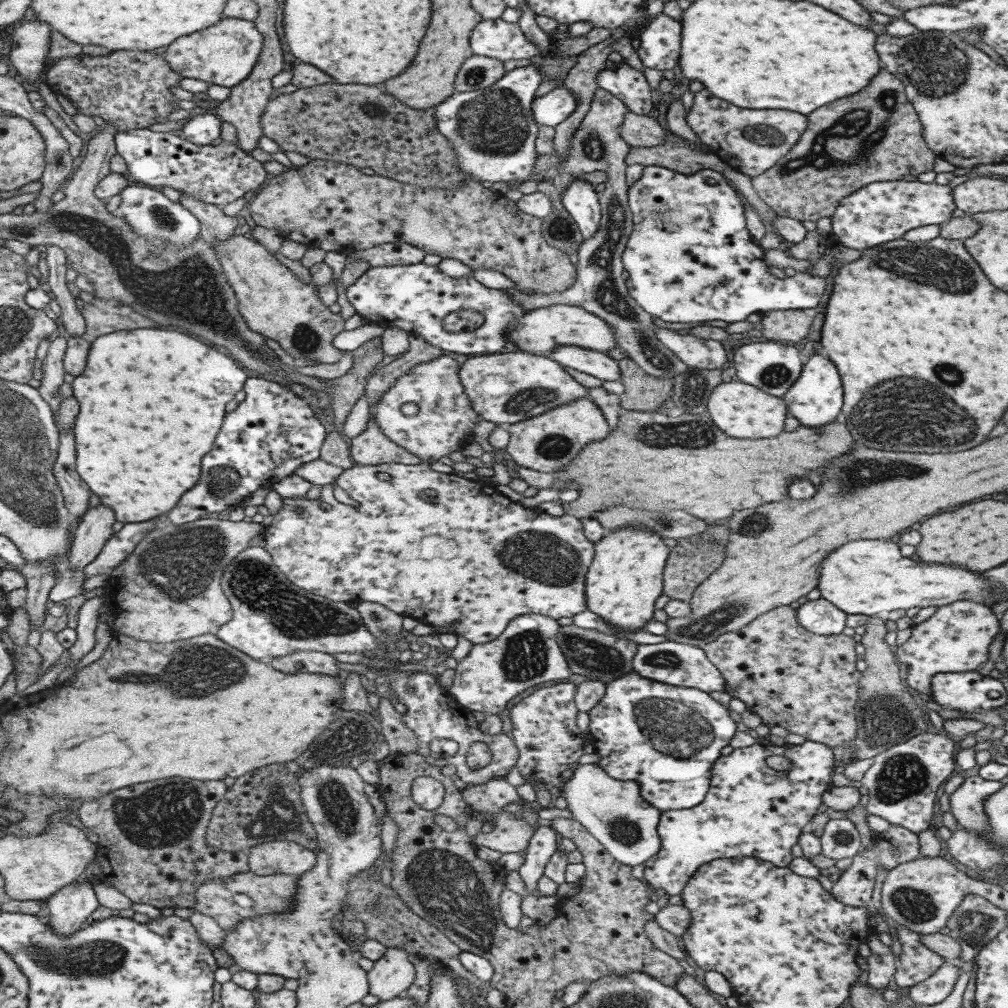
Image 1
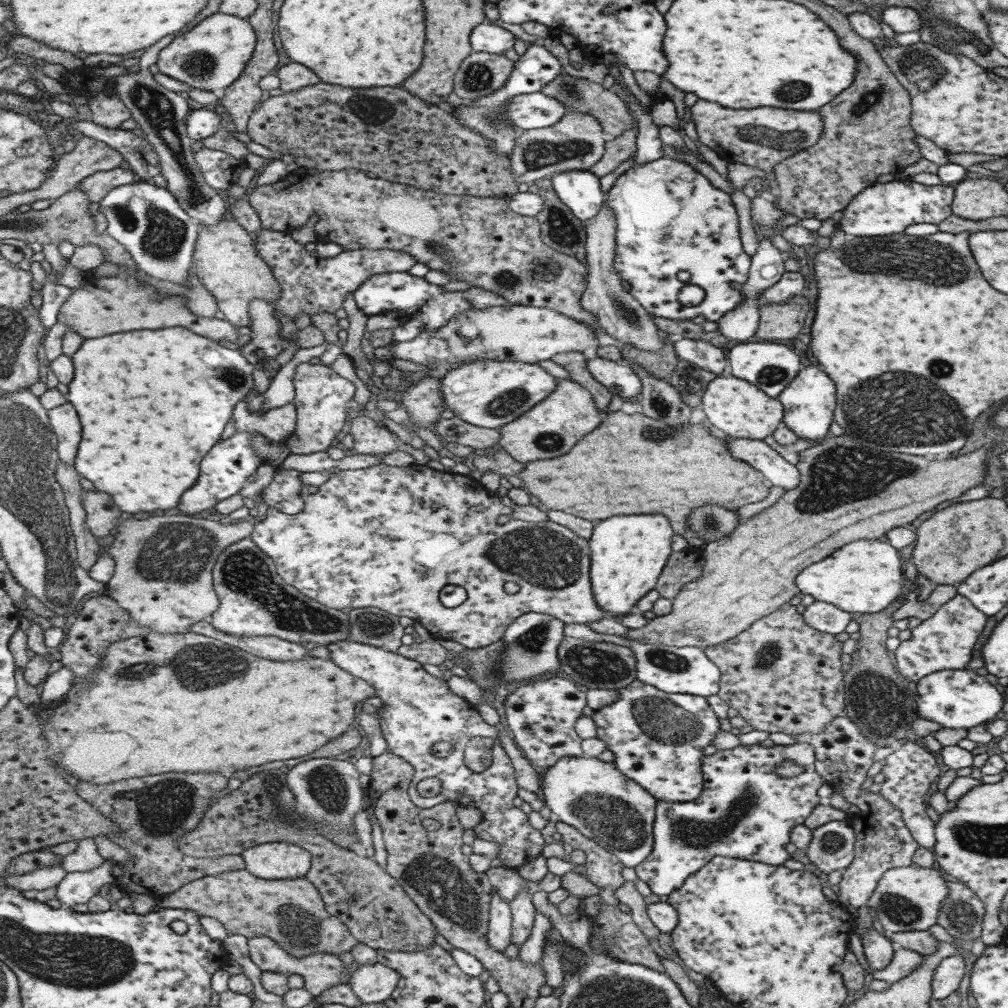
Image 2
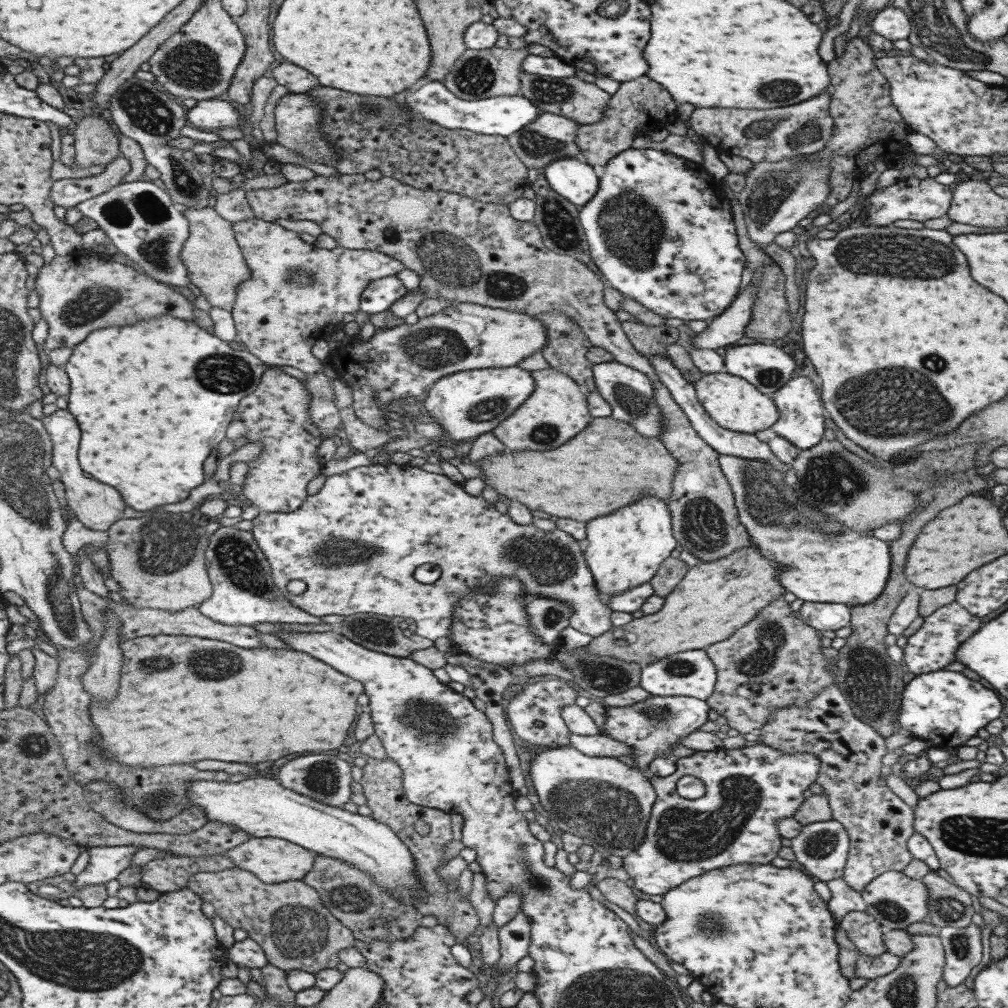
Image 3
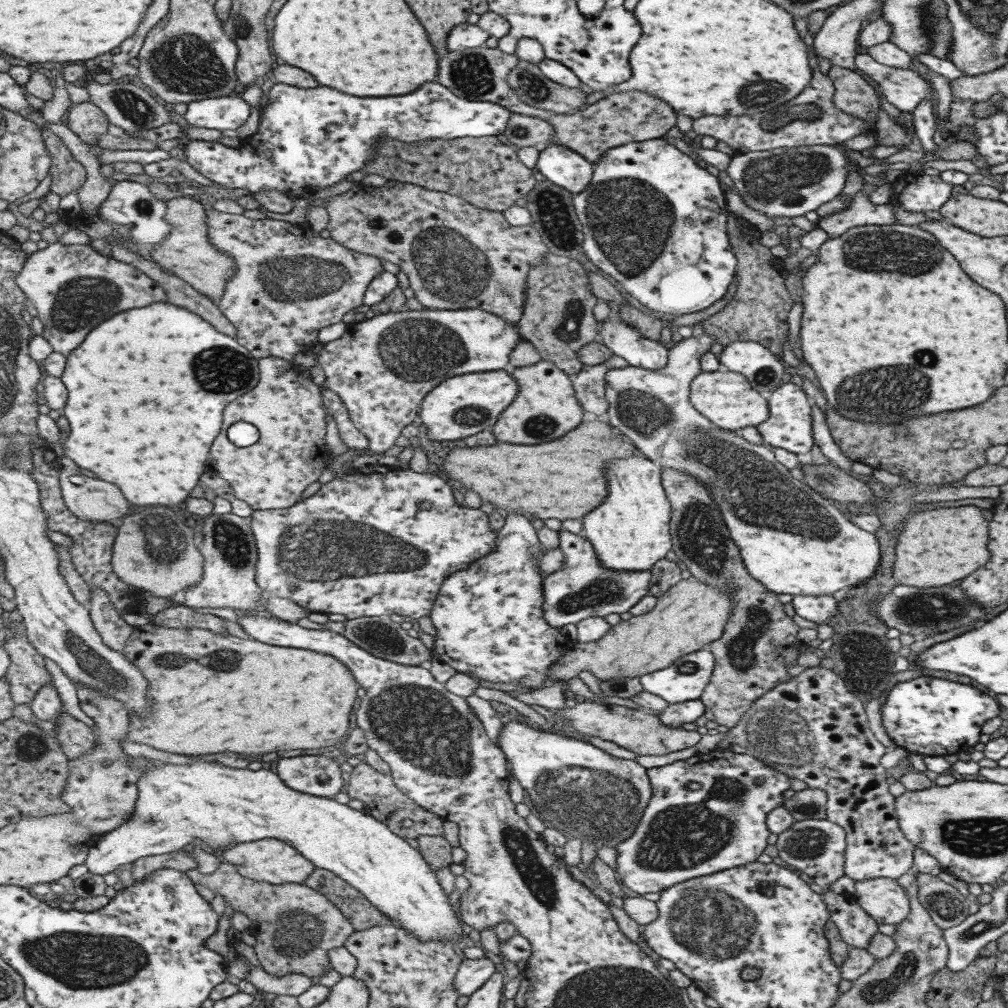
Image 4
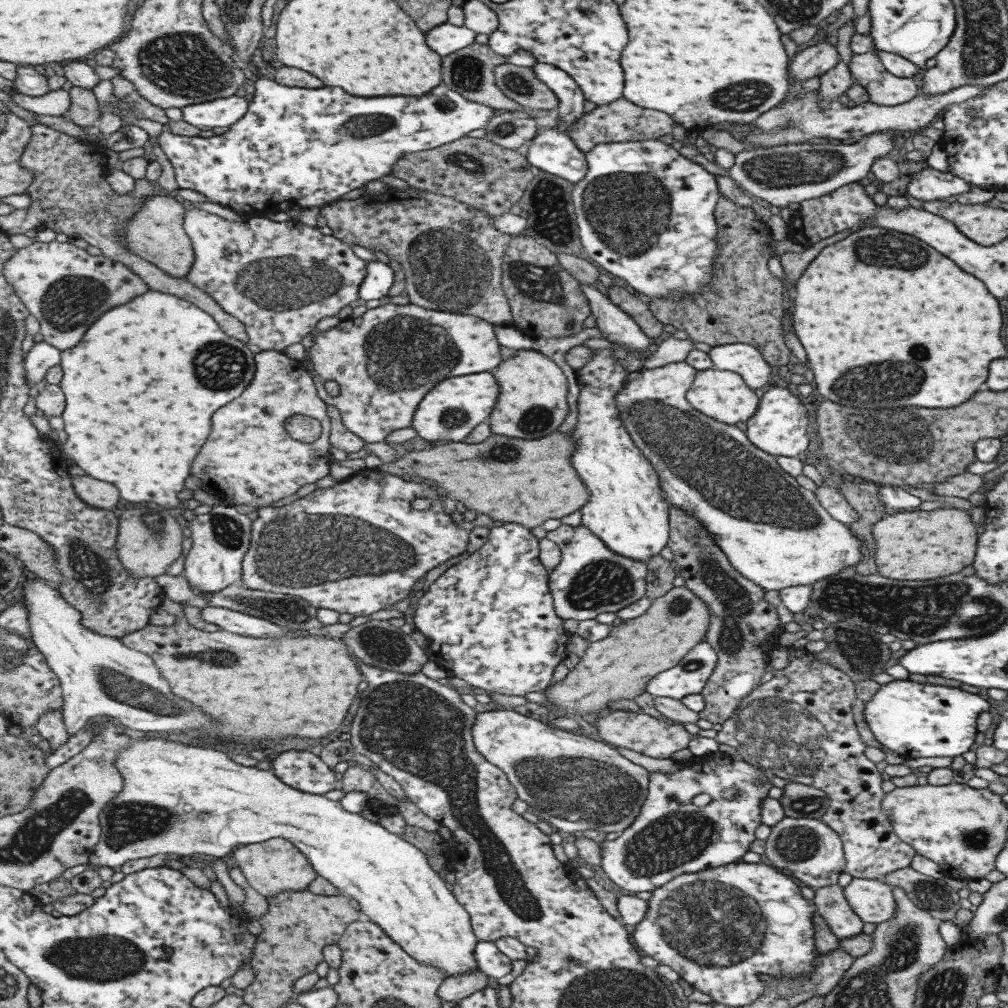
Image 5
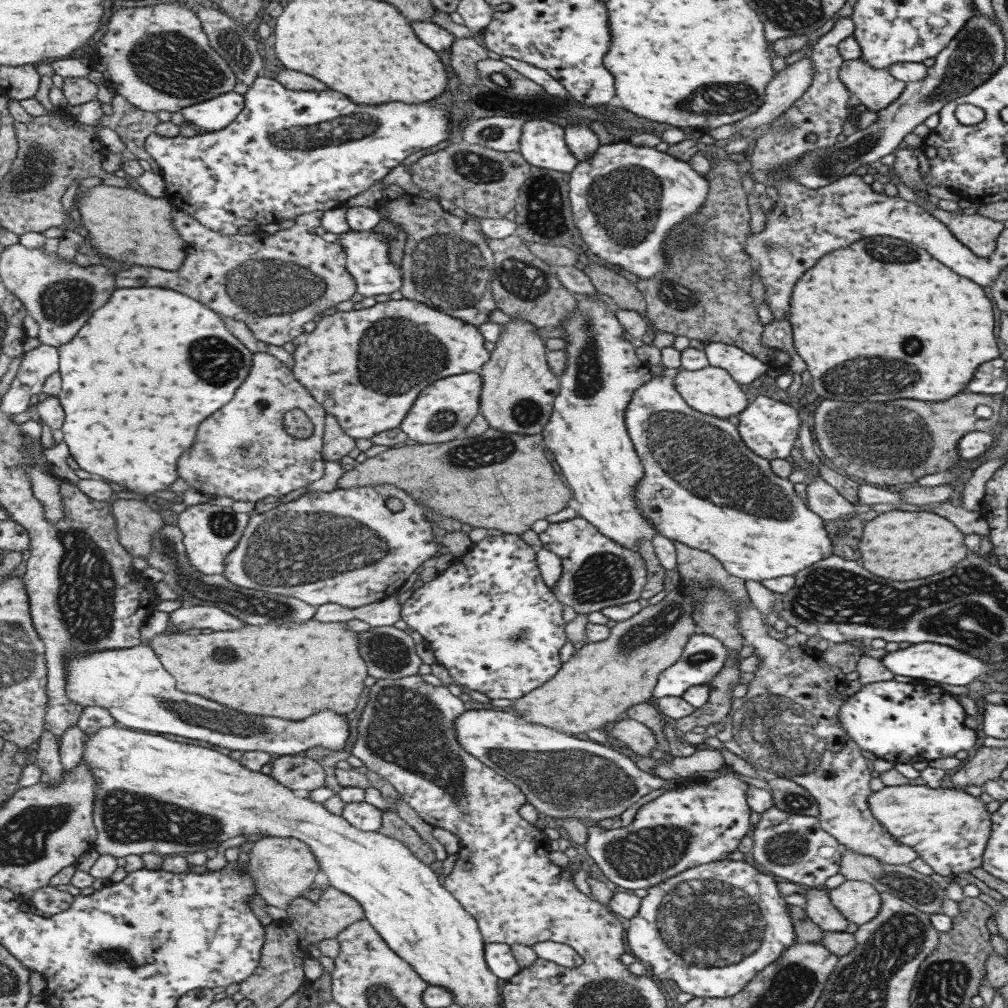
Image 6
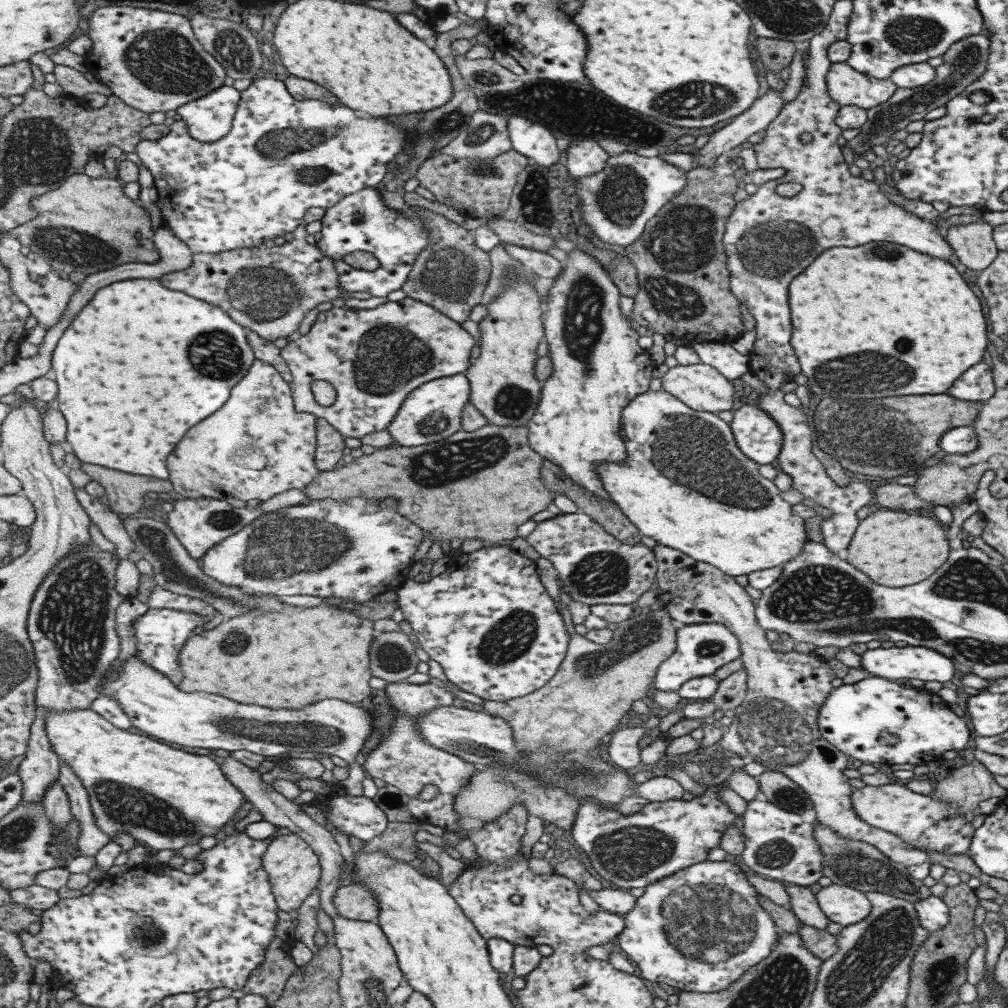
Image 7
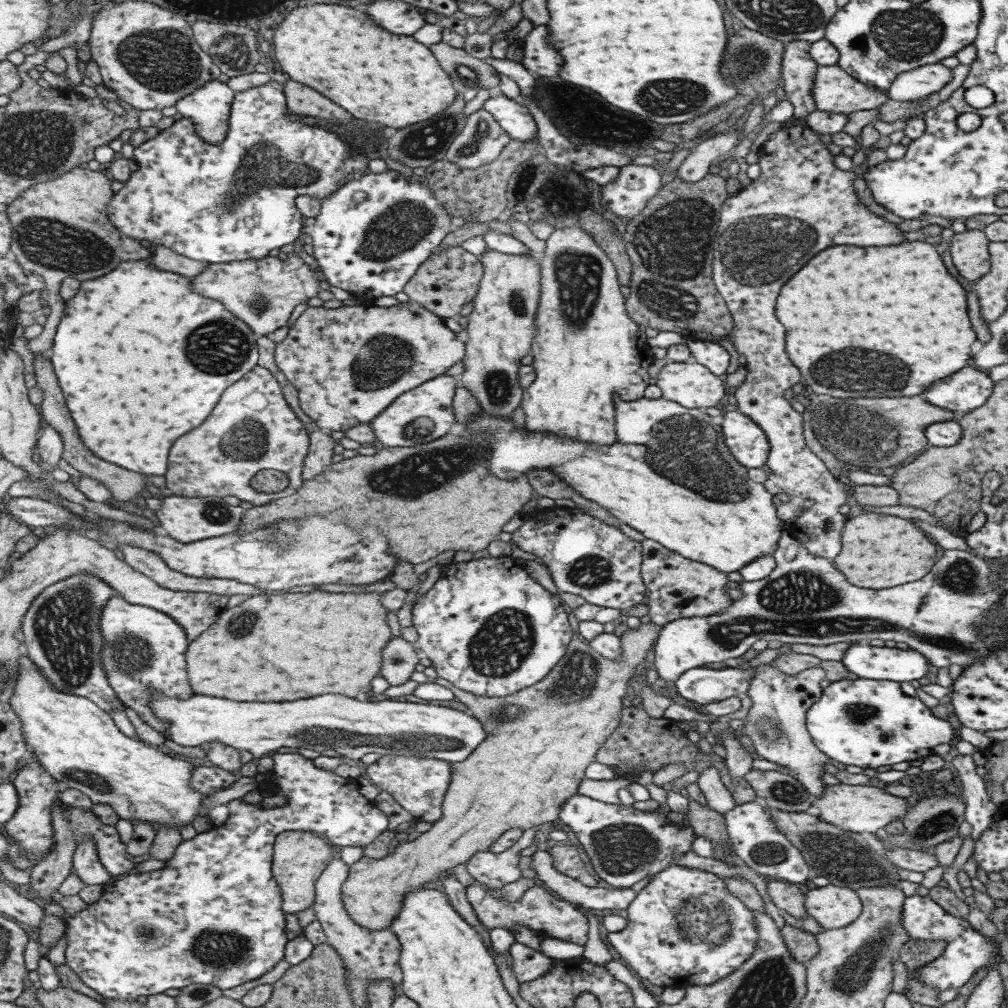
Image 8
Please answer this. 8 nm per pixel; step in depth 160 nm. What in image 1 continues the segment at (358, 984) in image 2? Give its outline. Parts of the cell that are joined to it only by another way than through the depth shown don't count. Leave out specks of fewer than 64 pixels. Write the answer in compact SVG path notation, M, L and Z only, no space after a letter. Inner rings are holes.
M387 948L385 954L373 962L371 970L366 972L368 993L377 996L380 1001L391 1000L412 984L415 978L413 965L409 963L409 955L400 948Z

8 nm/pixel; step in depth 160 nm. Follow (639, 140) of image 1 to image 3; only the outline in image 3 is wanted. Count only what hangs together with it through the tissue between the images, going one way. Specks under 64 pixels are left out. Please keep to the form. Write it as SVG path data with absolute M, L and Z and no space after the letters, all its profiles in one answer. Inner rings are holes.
M521 71L518 77L521 96L533 101L539 110L557 116L569 117L579 125L600 121L602 110L606 107L611 96L599 89L594 83L581 81L575 75L567 78L547 78L546 76L529 75L525 71Z

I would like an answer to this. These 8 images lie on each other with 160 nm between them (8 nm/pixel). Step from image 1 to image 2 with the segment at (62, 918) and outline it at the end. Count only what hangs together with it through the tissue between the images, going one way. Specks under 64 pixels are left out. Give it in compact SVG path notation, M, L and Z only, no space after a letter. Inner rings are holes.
M107 859L99 868L89 872L70 872L58 884L56 898L72 911L74 904L89 904L93 896L109 883L115 883L120 863Z

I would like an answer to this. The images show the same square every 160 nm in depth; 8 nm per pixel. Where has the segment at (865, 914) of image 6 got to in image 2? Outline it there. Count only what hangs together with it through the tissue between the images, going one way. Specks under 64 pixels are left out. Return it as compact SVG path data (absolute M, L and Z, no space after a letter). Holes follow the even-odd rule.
M915 864L889 868L877 881L866 906L869 908L881 928L887 933L905 931L927 931L929 926L936 924L937 912L948 893L945 875L933 867L921 868Z

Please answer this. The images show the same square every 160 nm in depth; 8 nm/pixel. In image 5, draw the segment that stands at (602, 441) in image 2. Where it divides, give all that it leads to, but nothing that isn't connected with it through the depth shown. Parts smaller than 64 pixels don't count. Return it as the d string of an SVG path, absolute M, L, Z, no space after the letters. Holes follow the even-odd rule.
M565 428L561 429L561 434L553 432L541 440L509 440L509 437L491 433L479 444L459 441L428 446L422 450L413 449L403 456L398 456L396 461L381 463L375 469L397 477L402 477L404 474L411 478L418 476L423 482L441 488L443 496L461 502L467 510L473 510L475 514L487 514L491 520L513 522L531 529L541 525L547 518L561 518L575 510L579 511L579 508L587 502L588 490L585 490L585 485L569 466L569 452L573 444L567 436L570 436L570 433Z

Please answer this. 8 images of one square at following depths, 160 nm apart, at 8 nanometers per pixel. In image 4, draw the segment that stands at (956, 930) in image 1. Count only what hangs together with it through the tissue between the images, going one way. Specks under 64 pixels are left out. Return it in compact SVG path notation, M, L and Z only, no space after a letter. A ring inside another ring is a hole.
M915 873L914 881L918 901L940 929L955 927L965 920L970 902L957 889L927 873Z

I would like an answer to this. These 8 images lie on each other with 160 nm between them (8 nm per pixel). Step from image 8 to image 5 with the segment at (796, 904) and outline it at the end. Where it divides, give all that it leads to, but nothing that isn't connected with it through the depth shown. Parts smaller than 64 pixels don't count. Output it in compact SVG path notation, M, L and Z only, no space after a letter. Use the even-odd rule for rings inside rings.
M835 884L814 889L812 903L816 912L826 921L830 931L839 939L861 933L862 920L849 908L842 888Z

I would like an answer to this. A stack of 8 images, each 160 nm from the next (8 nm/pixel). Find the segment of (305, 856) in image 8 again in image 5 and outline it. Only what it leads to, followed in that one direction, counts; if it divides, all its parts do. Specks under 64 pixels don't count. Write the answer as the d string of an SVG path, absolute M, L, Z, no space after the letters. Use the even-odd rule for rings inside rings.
M272 838L260 843L237 846L227 857L228 863L239 867L249 886L261 896L273 896L278 892L306 890L316 877L310 862L288 840Z

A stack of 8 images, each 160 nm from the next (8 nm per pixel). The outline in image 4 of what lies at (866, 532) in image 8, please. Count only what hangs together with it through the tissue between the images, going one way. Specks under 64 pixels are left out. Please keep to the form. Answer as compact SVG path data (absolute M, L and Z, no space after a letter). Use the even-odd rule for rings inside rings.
M974 505L909 514L897 534L893 578L901 584L919 588L945 586L965 578L989 560L987 524L981 508Z

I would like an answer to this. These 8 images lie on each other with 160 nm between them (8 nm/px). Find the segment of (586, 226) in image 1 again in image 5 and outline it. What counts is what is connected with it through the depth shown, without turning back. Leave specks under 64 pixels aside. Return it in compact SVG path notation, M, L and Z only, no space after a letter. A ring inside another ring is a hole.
M539 127L524 157L531 167L573 185L584 177L587 168L584 153L574 145L567 133L557 127Z

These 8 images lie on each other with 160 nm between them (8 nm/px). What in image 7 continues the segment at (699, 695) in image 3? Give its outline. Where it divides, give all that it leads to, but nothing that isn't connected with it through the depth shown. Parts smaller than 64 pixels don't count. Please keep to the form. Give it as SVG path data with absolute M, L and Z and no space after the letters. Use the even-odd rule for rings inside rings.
M721 623L688 624L677 627L674 651L657 667L651 689L659 692L677 692L681 684L698 676L713 675L726 662L739 658L737 637Z

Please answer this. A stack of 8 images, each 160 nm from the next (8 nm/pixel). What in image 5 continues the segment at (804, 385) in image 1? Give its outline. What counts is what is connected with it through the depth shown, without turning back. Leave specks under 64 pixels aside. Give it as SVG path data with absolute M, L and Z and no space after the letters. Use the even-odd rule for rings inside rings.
M782 383L770 385L759 398L756 411L745 421L744 435L749 442L771 456L793 457L805 450L809 442L809 420L797 393Z

